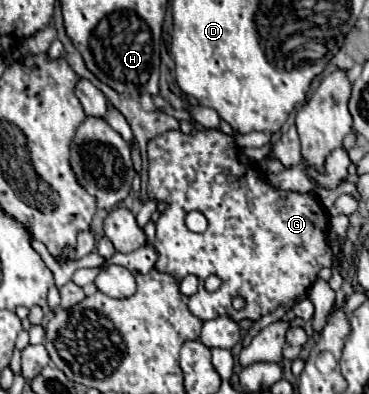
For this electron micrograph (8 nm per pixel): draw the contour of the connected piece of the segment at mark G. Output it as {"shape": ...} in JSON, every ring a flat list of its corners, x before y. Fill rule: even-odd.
{"shape":[[209,129,197,135,183,135,181,131,167,131,157,139,149,141,149,197,167,201,171,207,161,213,157,221,155,247,159,251,157,271,169,273,175,279,183,279,193,273,199,277,199,291,189,299,189,309,203,321,215,319,217,315,229,315,235,321,253,319,273,313,279,305,293,305,307,295,307,289,319,275,321,267,331,267,333,255,327,247,325,235,329,229,327,209,317,201,313,193,279,191,265,181,263,173,253,165,239,163,239,151,235,141,223,131],[191,211,201,211,209,227,205,233,193,233,185,225,185,217],[209,275,221,277,223,285,219,291,205,291,203,283],[233,297,245,297,247,305,243,311,231,307]]}

